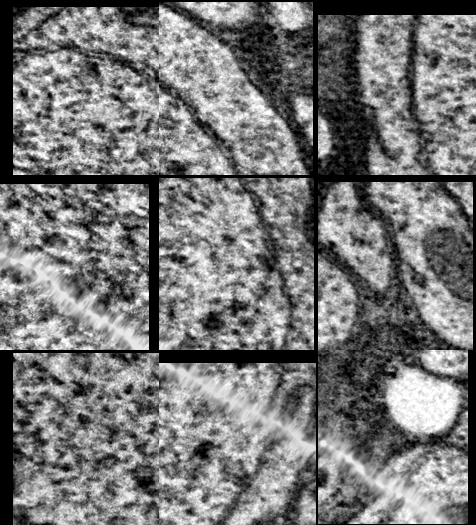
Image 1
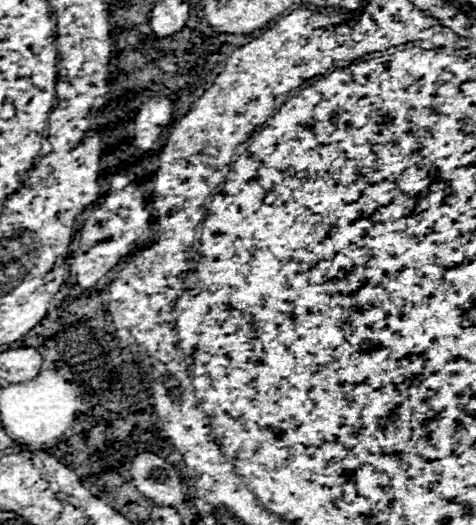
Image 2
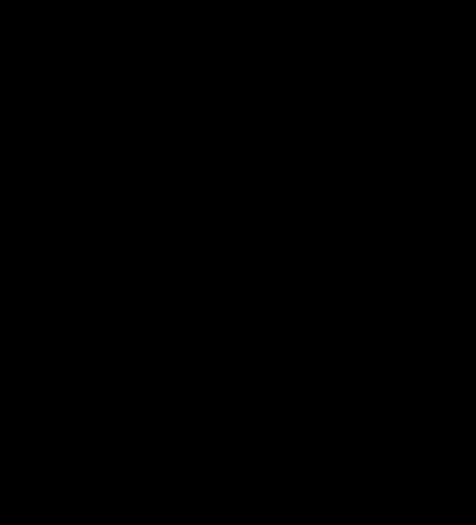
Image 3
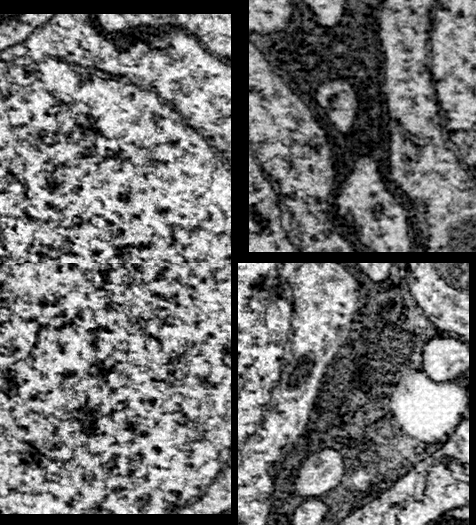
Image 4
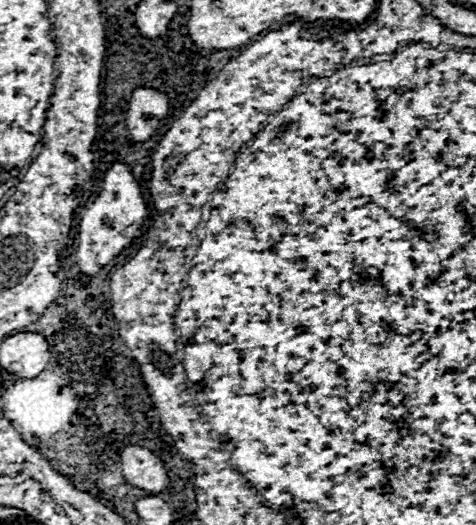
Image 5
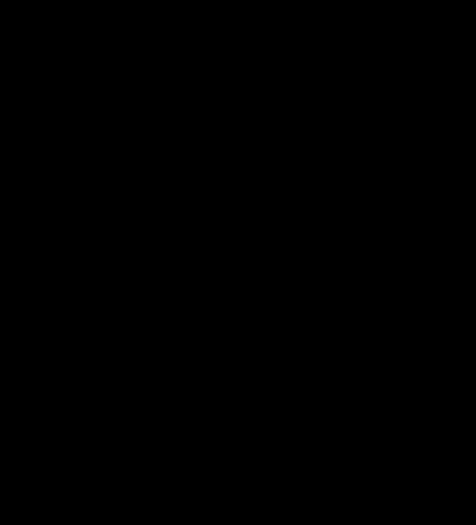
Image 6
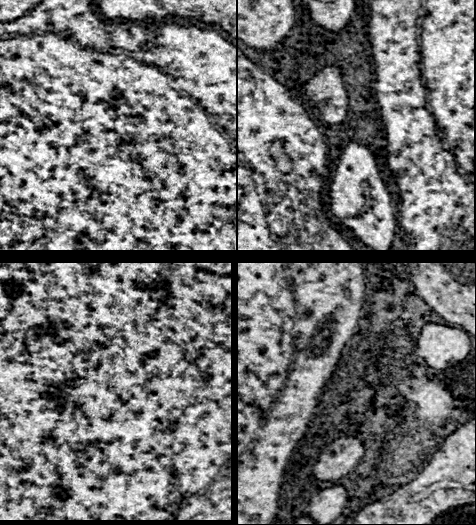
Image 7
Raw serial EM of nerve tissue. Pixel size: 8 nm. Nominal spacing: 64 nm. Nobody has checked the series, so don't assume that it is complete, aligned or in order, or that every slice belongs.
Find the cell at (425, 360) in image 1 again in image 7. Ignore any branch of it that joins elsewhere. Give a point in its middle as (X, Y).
(441, 347)

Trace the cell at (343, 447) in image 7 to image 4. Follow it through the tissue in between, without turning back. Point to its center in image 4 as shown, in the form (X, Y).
(324, 470)

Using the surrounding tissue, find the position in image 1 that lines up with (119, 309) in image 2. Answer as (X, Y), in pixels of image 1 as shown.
(346, 311)

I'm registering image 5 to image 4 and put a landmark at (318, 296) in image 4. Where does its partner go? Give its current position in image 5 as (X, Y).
(149, 296)

